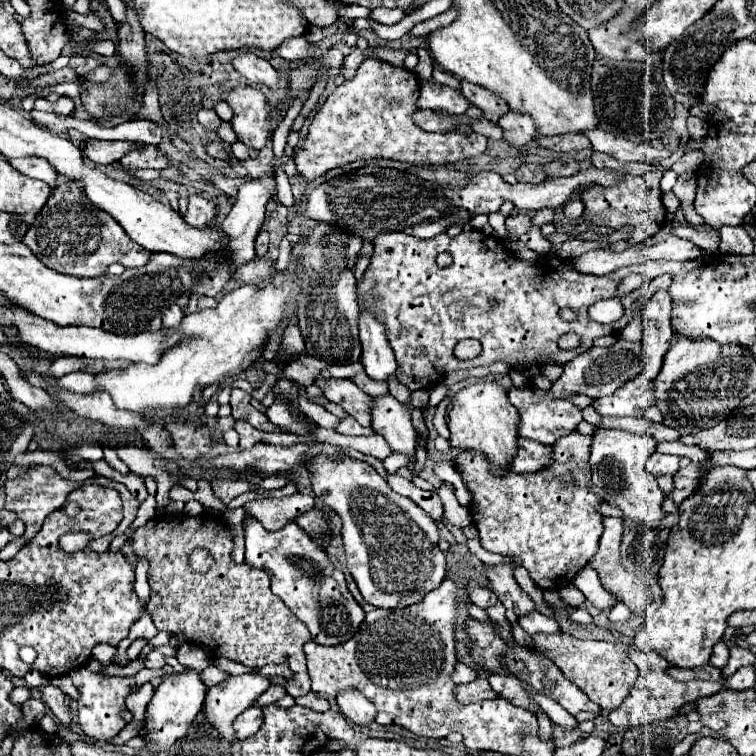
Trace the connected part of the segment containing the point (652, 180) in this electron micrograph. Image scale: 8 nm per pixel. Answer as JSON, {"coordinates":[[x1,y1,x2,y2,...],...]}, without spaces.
{"coordinates":[[648,172,644,176,624,176,624,180,616,188,604,188,604,186,588,186,582,192,584,202,584,216,588,222,608,228,622,228,632,226,634,234,630,238,632,244,644,242,650,236,654,236,666,222,666,208,662,204,662,192,660,192,660,172]]}

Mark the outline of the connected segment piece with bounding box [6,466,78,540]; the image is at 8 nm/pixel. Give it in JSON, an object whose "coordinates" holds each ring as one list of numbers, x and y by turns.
{"coordinates":[[36,466,34,470,30,470,30,472,26,472,26,474,18,476,18,478,14,478,14,480,6,480,6,508,12,510,12,512,16,512,16,516,26,524,24,536,26,536,28,540,32,540,34,534,40,532,40,528,42,528,42,524,44,524,44,518,46,518,50,512,58,510,58,508,66,502,68,494,70,494,76,486,78,486,78,484,74,484,74,482,70,482,70,480,64,480,64,478,62,478,54,468,50,468,50,466]]}

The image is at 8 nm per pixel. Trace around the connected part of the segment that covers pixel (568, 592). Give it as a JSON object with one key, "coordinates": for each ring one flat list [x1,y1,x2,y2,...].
{"coordinates":[[566,586,566,588,562,588,560,590,560,596,562,596,562,600,568,604,568,606,572,606,572,608,578,608,578,606,582,606,584,602,586,602,586,598,576,586]]}

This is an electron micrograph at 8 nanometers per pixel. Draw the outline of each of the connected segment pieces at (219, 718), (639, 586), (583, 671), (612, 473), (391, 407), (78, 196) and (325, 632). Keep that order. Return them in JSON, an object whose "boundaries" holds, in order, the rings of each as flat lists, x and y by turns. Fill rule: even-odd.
{"boundaries":[[[242,674,242,676,228,676,224,682,210,688,204,700,204,714,206,718,218,728,220,738,226,742,236,740,234,720,246,708,256,702,268,688,270,678,260,674]],[[604,518,604,534,600,536,600,548,588,562,600,576,602,586,612,592,620,602,624,602,634,614,642,614,652,598,652,590,646,578,628,572,620,562,620,542,622,542,622,518]],[[558,632,558,634,536,634,534,638,534,650,552,660,562,674,576,684,592,702,596,702,604,712,616,710,628,696,630,688,636,682,638,668,632,660,628,660,628,648,630,644,616,640,616,642,604,642,604,640,578,640,570,634]],[[598,430,592,440,590,466,592,466,592,484,596,494,604,502,618,506,624,512,624,518,652,524,664,516,660,504,664,494,656,478,646,470,646,458,656,450,656,440,652,436,636,436,626,430]],[[380,396,374,398,376,404,372,408,372,426,376,428,378,434,384,436,384,440,388,442,388,446,392,448,392,452,396,454,404,454,410,458,408,462,408,470,414,474,414,466,416,466,416,430,412,426,412,418,410,412,404,404,400,404,396,398,388,396]],[[64,182,54,188,22,242,48,268,72,276,98,276,114,262,120,262,124,268,144,266,150,256,150,252,136,244,106,212,88,204,88,198,80,192,80,184,72,182]],[[246,516,244,520,244,538,246,538,246,564,258,570,264,570,270,576,272,592,282,598,282,602,302,620,314,642,324,646,336,646,352,638,364,620,362,606,350,594,344,572,334,568,328,556,308,540,294,522,278,530,266,530,260,520]]]}

